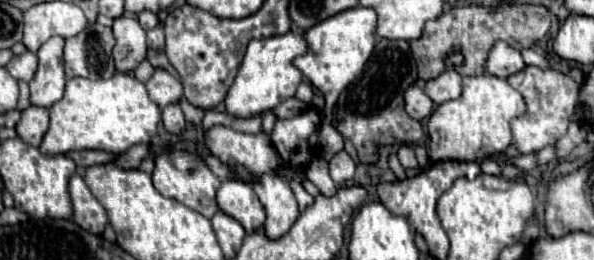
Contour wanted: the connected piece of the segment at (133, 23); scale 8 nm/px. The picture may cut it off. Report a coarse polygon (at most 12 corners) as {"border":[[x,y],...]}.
{"border":[[135,16],[113,22],[117,72],[147,58],[147,34]]}

